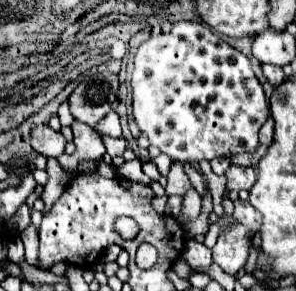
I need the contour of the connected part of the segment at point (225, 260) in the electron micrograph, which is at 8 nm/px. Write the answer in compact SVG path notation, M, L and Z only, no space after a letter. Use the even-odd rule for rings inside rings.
M235 201L233 211L233 225L223 229L215 247L213 247L213 261L229 275L237 275L241 267L245 267L249 257L249 237L259 231L261 215L255 207L247 201Z

